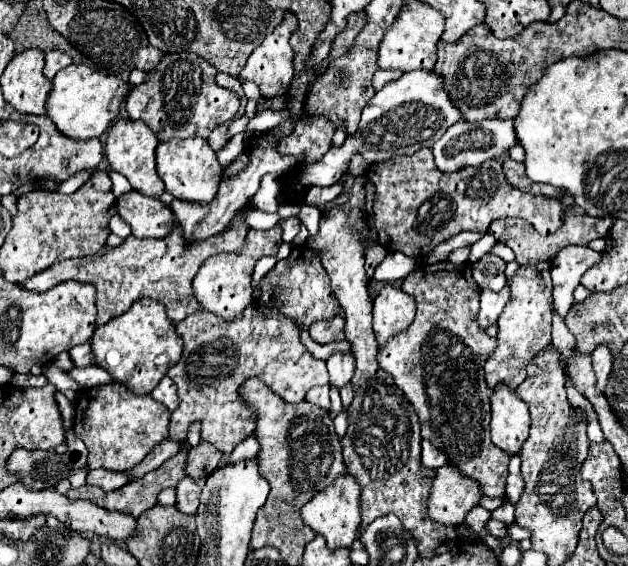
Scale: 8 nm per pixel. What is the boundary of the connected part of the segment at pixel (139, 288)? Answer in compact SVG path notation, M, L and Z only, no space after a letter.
M249 204L245 210L241 210L241 214L235 216L235 220L227 226L227 230L223 234L211 236L203 242L191 242L189 246L185 246L181 226L175 224L173 232L167 238L135 238L135 236L129 236L117 248L103 246L97 254L93 254L89 258L65 260L65 262L53 264L47 270L37 272L35 276L27 278L19 286L23 290L41 294L41 292L45 292L45 290L49 290L49 288L53 288L61 282L67 282L67 280L93 284L95 290L97 290L97 298L95 298L97 326L107 324L115 316L121 316L125 310L129 310L133 300L139 300L139 298L153 298L157 302L163 302L169 318L177 324L177 322L185 320L187 316L191 316L193 312L201 310L199 302L193 294L193 286L191 286L191 282L193 282L197 270L201 268L201 264L217 252L233 252L233 250L239 250L243 246L245 234L249 230L245 226L243 218L251 210L253 210L253 204Z

